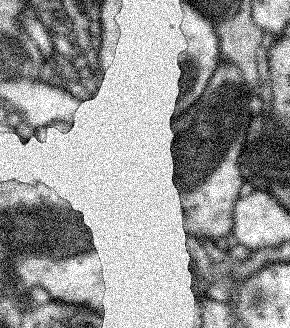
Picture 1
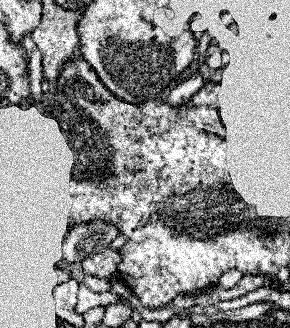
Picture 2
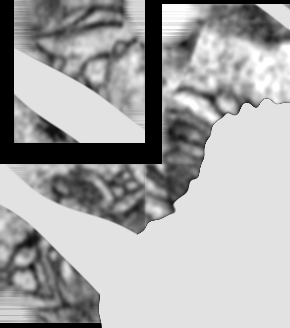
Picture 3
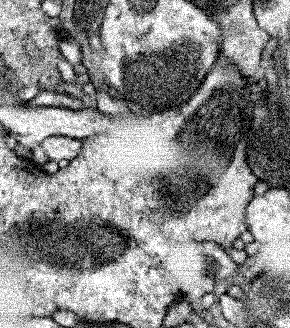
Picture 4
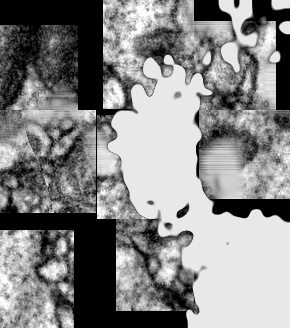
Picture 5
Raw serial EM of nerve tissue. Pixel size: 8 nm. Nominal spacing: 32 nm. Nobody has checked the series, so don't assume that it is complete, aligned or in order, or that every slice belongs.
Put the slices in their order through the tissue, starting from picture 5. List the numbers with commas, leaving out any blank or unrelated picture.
5, 3, 4, 2, 1

